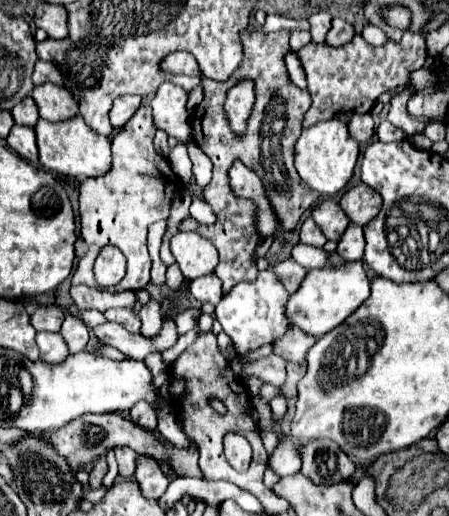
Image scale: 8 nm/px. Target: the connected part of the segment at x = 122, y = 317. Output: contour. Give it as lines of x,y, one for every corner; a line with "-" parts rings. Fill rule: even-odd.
126,308
106,310
106,312
104,312
104,316
106,316
106,320
114,320
114,322
122,324
122,326
124,326
128,332
132,332
132,334
138,334
138,332
140,332
140,328
142,328
140,318
138,318
132,310
126,310

